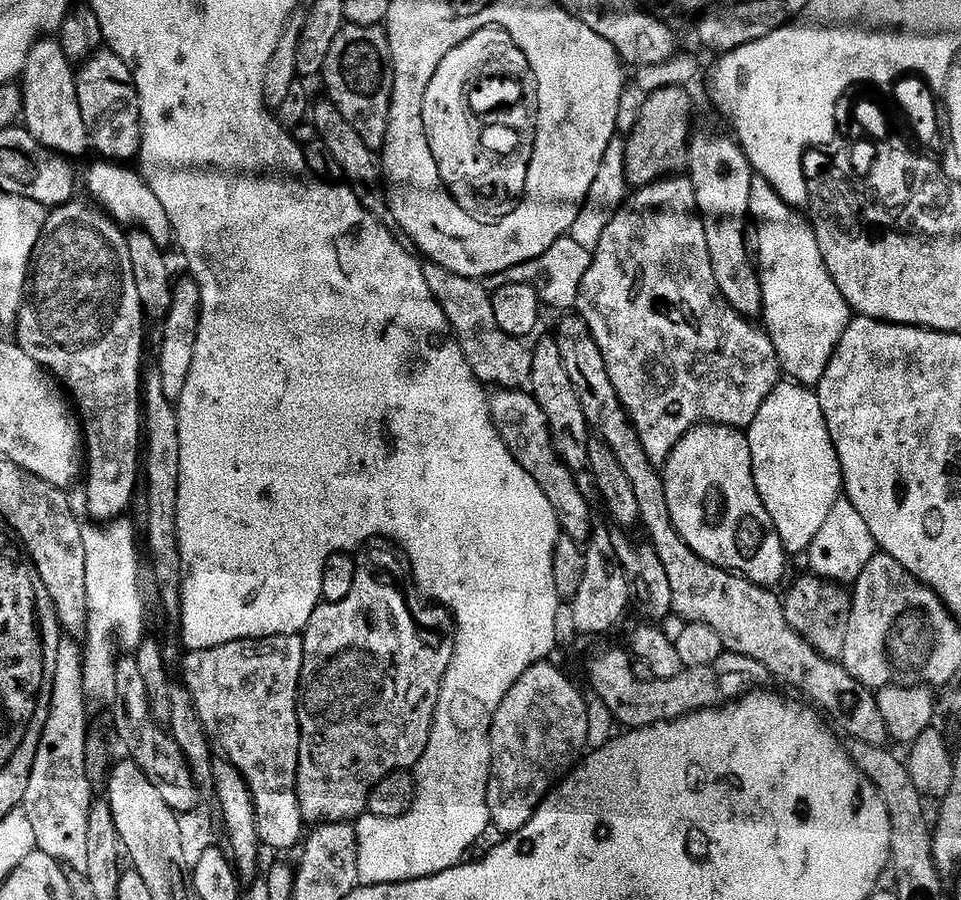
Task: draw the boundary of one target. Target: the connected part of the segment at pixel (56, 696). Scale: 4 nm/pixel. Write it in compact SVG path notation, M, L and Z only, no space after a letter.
M64 638L60 645L56 648L56 673L51 673L50 676L50 692L52 688L52 701L48 704L46 709L46 715L48 721L44 727L44 733L40 739L40 745L38 746L38 754L34 758L34 770L30 774L30 786L26 786L26 794L24 795L24 803L22 809L29 815L30 823L34 826L35 837L37 839L36 847L41 852L50 854L50 858L54 858L59 864L67 866L73 873L84 874L87 870L87 844L90 841L90 835L88 835L88 827L92 824L92 787L94 787L94 781L88 774L88 745L90 743L90 737L88 737L88 708L90 708L90 701L84 696L83 692L83 658L82 648L78 643L75 644L75 639Z

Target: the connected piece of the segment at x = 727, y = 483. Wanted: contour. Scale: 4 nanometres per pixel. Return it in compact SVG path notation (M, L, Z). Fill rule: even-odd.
M697 424L691 428L687 434L678 442L678 446L674 448L671 458L662 470L663 480L665 484L665 498L669 504L669 514L672 519L677 533L686 543L704 560L708 560L712 564L716 564L720 568L725 568L729 572L742 574L747 580L752 580L754 584L758 584L763 588L775 589L776 583L784 576L784 571L788 568L789 553L784 550L784 543L778 534L778 530L774 526L774 522L770 518L770 514L766 510L766 506L762 502L762 498L756 489L754 482L754 470L752 469L752 455L750 454L750 442L747 435L739 428L727 428L724 424Z

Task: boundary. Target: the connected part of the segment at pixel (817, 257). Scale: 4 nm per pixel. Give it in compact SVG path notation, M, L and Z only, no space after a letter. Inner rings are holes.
M758 175L752 177L750 206L760 285L764 291L763 327L776 348L783 375L797 384L819 385L854 313L822 258L815 228Z

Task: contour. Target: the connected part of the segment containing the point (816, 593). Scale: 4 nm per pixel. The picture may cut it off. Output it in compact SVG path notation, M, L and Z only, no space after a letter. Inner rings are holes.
M807 575L789 590L788 597L783 597L785 622L789 629L796 631L818 654L836 662L844 656L848 623L852 613L852 596L847 587L826 580L823 576Z

